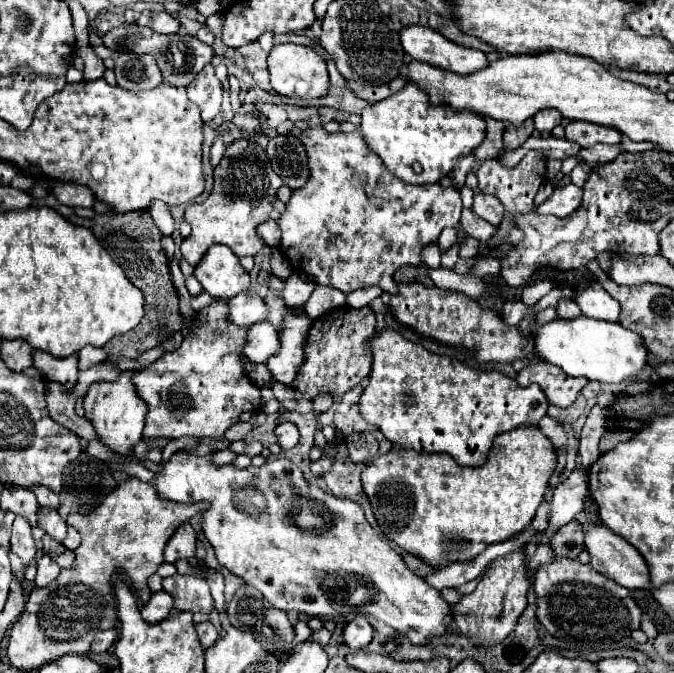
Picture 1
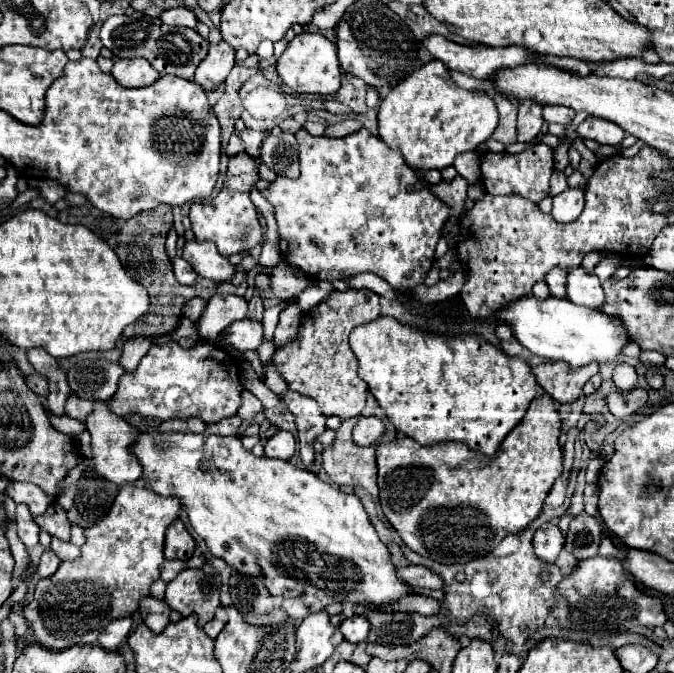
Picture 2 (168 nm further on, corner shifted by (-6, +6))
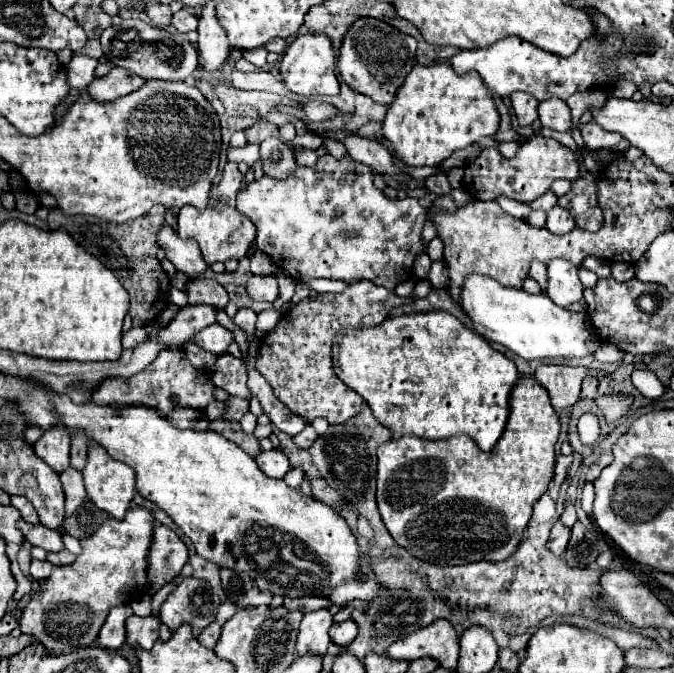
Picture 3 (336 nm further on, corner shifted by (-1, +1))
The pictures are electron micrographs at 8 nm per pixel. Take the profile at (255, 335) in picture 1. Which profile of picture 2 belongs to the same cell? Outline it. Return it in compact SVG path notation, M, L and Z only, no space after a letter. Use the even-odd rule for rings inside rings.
M238 320L234 324L230 324L226 330L226 344L232 344L234 348L248 352L248 350L258 350L258 346L264 340L264 324L260 320Z

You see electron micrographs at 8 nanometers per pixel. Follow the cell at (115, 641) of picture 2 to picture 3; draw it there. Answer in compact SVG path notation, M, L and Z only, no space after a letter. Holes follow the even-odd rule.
M117 605L109 611L109 617L105 621L105 625L101 627L101 633L97 637L97 643L105 649L115 651L117 647L121 647L125 643L125 621L131 615L131 607L129 605Z

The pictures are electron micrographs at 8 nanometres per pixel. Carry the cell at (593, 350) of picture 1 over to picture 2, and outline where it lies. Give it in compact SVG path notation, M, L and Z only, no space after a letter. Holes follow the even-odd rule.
M526 296L514 302L508 302L498 312L500 322L512 326L514 336L526 346L532 354L542 356L546 360L562 360L568 362L572 368L582 368L590 362L608 364L614 362L630 342L626 336L626 326L622 320L604 314L602 310L592 310L586 306L578 306L570 300L546 298L536 300L534 296Z

